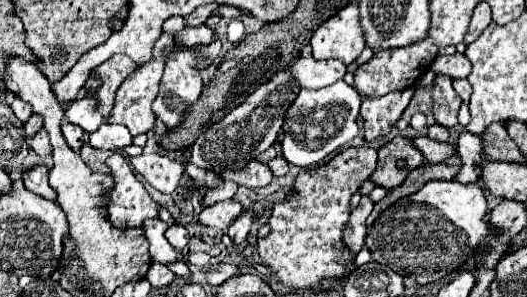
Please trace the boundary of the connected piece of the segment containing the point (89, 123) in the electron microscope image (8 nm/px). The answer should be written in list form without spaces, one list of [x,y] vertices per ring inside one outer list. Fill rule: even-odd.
[[[83,97],[77,101],[69,101],[69,105],[65,109],[65,119],[69,123],[79,125],[87,133],[95,131],[99,127],[99,123],[103,123],[103,115],[99,115],[95,97]]]

